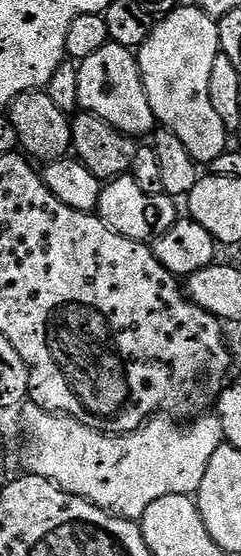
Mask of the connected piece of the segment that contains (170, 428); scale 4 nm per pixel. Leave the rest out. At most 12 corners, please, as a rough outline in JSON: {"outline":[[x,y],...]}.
{"outline":[[32,405],[22,468],[109,515],[196,496],[219,417],[105,435]]}

